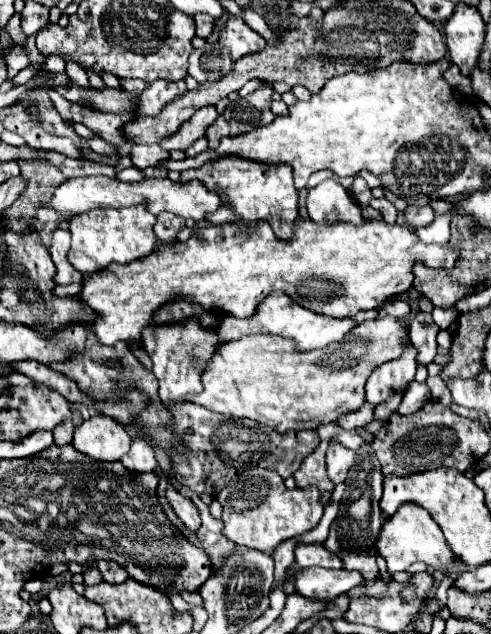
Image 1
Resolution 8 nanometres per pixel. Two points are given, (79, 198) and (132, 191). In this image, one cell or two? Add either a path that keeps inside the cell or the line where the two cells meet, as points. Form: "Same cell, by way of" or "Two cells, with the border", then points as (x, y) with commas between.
Same cell, by way of (104, 192)

